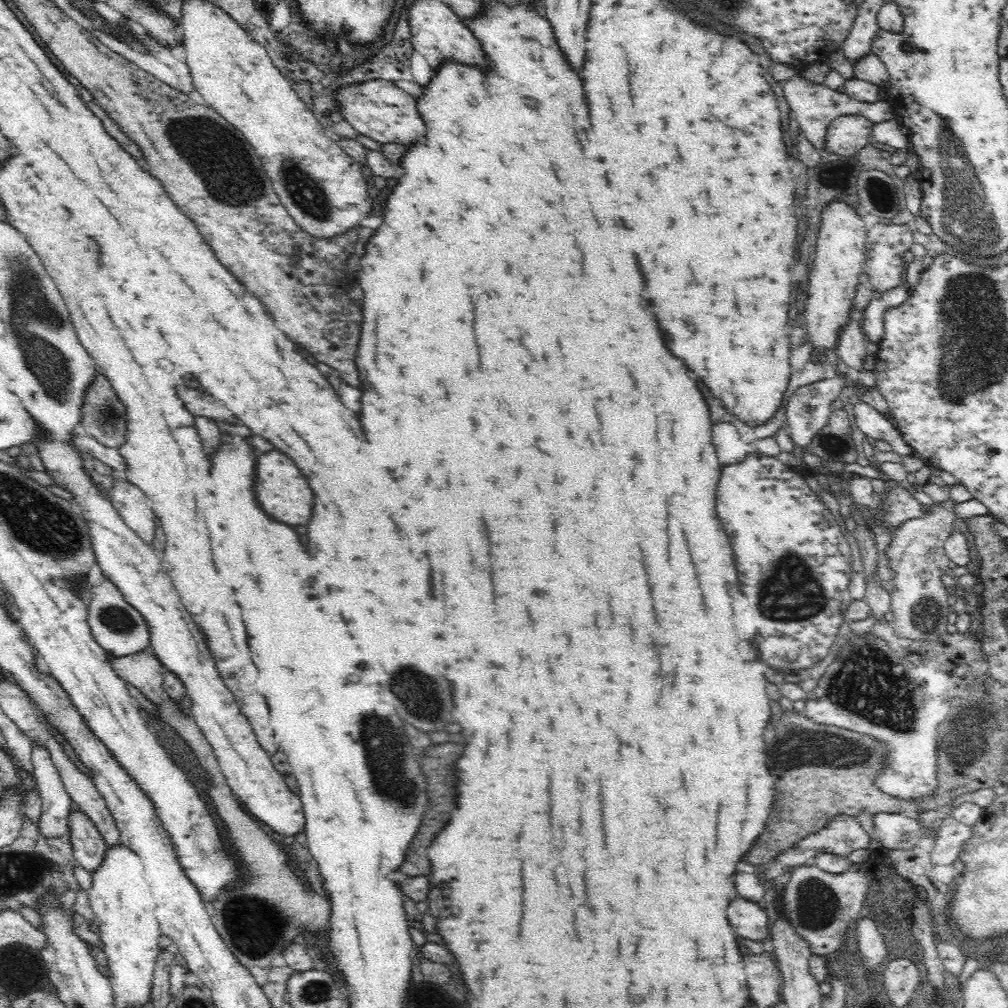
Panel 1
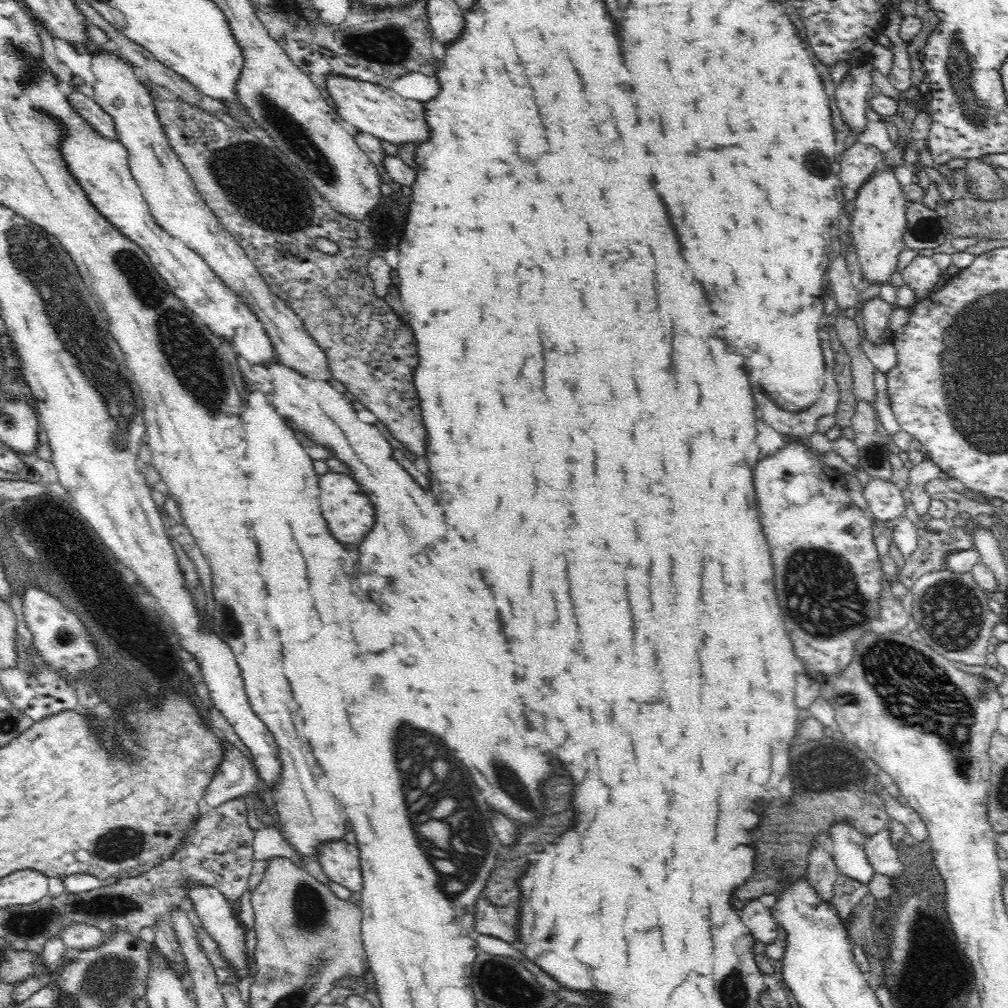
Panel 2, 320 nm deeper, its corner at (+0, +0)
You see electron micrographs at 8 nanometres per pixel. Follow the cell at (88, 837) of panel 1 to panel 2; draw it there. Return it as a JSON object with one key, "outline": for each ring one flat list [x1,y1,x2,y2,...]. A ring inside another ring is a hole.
{"outline":[[162,921,161,925,153,928,155,934,155,945,161,954,166,958,169,966,176,972,176,975,186,983,186,987,193,992,193,981,188,961,182,952,178,936,167,921]]}

